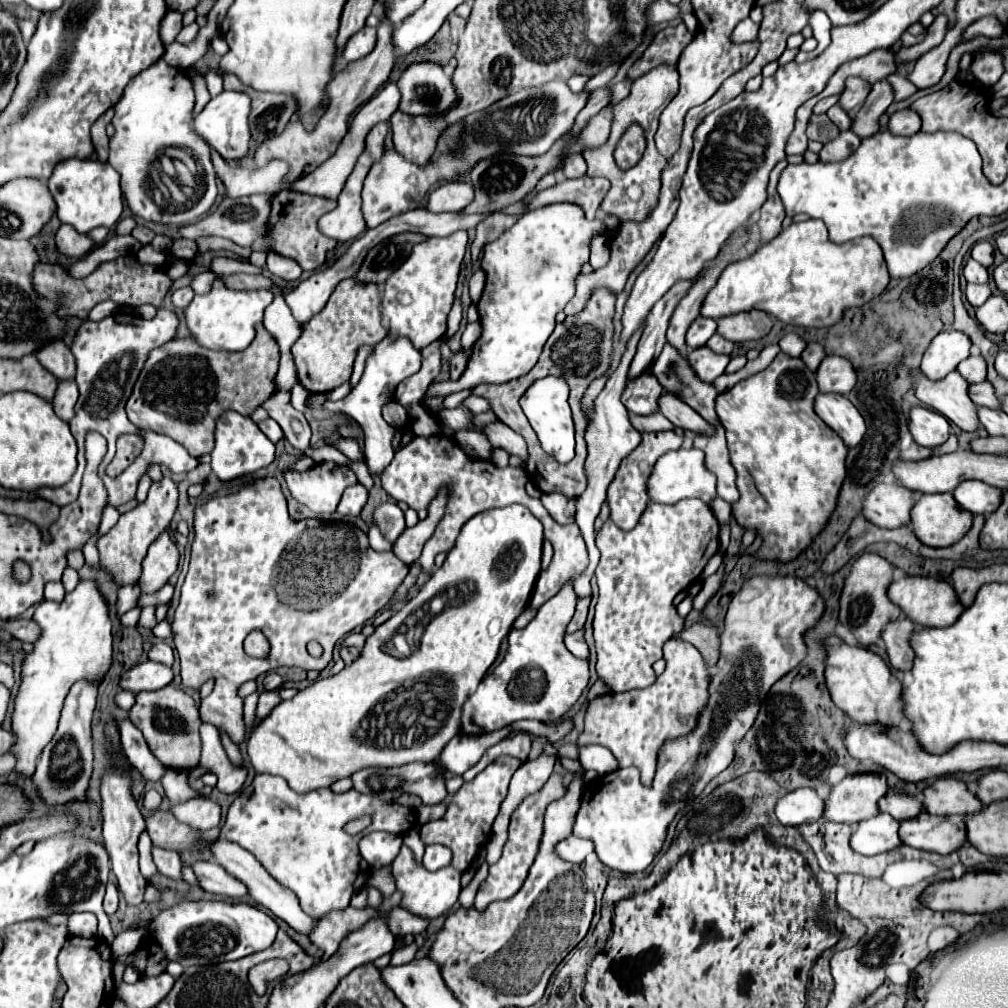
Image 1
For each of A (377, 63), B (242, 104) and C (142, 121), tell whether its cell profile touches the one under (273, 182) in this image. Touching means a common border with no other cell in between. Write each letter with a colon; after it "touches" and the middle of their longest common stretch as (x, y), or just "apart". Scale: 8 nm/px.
A: touches (280, 159)
B: touches (222, 157)
C: touches (212, 162)

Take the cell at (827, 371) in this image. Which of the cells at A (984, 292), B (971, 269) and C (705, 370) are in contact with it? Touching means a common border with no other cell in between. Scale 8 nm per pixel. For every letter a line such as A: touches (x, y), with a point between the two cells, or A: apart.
A: apart
B: apart
C: apart

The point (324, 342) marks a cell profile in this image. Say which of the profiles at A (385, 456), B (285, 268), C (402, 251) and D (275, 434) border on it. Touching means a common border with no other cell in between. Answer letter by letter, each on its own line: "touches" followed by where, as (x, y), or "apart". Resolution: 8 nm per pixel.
A: touches (381, 339)
B: apart
C: touches (367, 282)
D: apart

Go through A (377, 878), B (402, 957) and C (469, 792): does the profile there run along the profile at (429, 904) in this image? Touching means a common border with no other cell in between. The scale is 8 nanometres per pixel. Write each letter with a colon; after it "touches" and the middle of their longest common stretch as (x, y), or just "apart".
A: touches (392, 878)
B: apart
C: touches (412, 853)

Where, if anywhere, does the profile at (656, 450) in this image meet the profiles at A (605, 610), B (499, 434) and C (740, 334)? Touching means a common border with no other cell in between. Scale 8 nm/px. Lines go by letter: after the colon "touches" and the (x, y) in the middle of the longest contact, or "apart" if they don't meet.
A: touches (634, 526)
B: apart
C: apart

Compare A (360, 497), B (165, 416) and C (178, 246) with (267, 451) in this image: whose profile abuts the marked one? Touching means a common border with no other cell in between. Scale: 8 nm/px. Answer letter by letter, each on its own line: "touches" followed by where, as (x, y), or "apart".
A: apart
B: touches (218, 417)
C: apart

